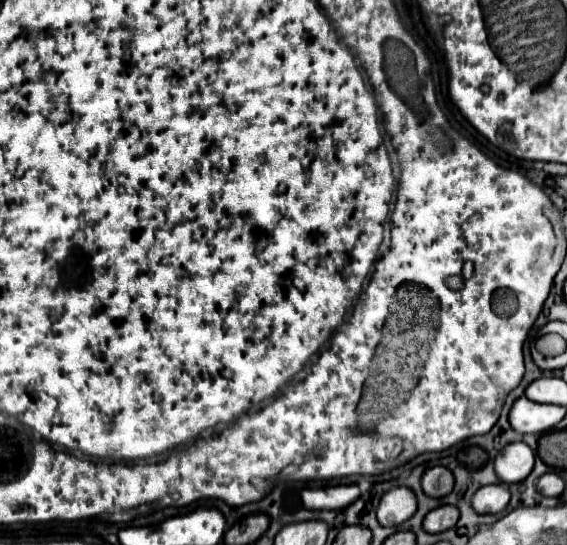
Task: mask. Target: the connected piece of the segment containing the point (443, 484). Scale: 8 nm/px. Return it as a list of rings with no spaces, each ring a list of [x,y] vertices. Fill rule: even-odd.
[[[432,467],[422,475],[422,489],[430,497],[444,497],[454,487],[454,475],[446,467]]]

